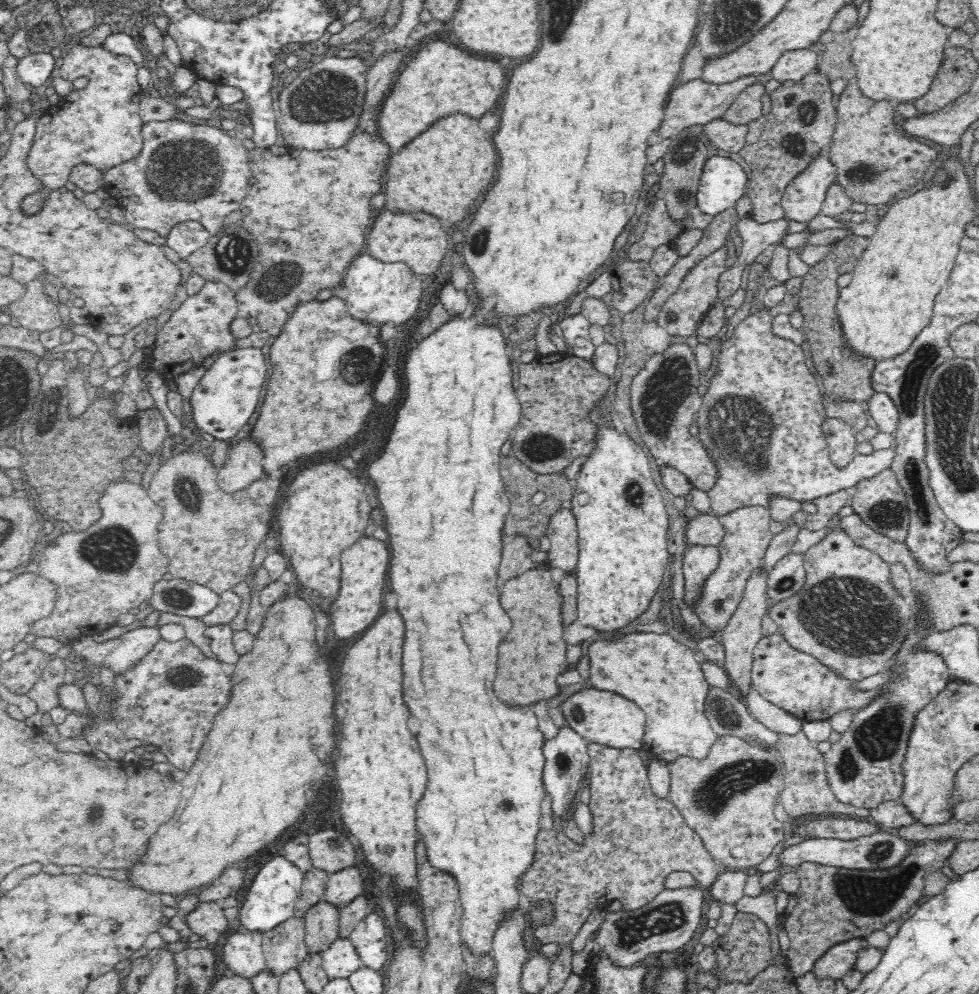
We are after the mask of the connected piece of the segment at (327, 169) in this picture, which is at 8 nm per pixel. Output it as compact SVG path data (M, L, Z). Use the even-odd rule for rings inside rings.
M357 132L356 134L358 136L354 136L344 147L338 149L322 151L293 150L282 156L276 156L268 149L257 147L248 154L251 175L256 178L257 182L256 184L249 185L249 188L246 190L246 196L244 196L242 206L240 207L242 219L239 225L248 231L250 235L254 236L256 238L255 241L260 246L258 263L256 264L255 272L252 272L250 282L248 282L246 288L237 291L235 294L238 301L237 316L244 318L254 317L258 324L260 324L261 330L270 333L272 336L280 336L284 324L288 322L288 318L292 318L292 314L294 314L298 304L315 300L314 298L316 298L318 292L332 290L332 288L336 288L338 284L341 284L344 276L348 274L350 264L356 258L360 258L360 252L365 250L364 244L368 244L368 232L372 232L372 228L376 224L376 214L374 214L374 208L372 208L370 200L372 200L372 196L376 196L384 188L384 180L382 178L384 178L384 172L388 168L388 160L390 160L392 153L381 138L376 136L378 133Z

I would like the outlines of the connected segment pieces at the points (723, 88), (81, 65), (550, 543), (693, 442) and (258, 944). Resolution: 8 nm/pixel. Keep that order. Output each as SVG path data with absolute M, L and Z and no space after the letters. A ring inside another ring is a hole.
M750 74L727 84L710 84L702 78L680 84L678 88L672 90L668 108L666 108L666 116L664 116L664 122L660 124L658 134L662 139L671 139L672 136L676 136L681 130L686 130L690 126L696 126L696 124L704 126L713 120L722 118L737 97L750 86L756 85L756 82L758 82L758 76Z
M73 42L65 48L59 70L60 76L70 81L78 76L88 78L88 86L62 97L36 122L34 145L27 162L30 171L41 182L41 187L19 202L25 216L42 212L43 201L52 194L52 190L63 187L69 181L74 166L88 164L104 173L138 159L143 152L143 121L138 115L143 92L137 81L138 63L126 55L106 49L104 45L86 46Z
M570 505L562 506L551 515L547 535L548 566L569 573L579 560L578 525Z
M671 342L664 352L655 353L633 377L631 409L637 427L657 464L680 471L698 490L710 491L720 480L720 469L706 445L690 430L694 415L702 405L698 393L700 371L693 348L686 342Z
M260 932L234 933L222 946L222 958L227 968L241 978L254 978L267 970Z

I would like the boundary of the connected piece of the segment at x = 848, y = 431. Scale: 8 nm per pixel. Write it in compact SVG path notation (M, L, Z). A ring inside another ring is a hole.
M831 417L824 420L823 434L828 441L830 462L838 469L846 468L857 455L856 444L860 437L848 423Z

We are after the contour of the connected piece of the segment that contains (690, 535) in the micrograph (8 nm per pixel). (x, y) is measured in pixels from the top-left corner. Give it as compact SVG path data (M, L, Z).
M702 513L689 520L685 528L685 540L689 545L718 546L726 534L719 516Z

